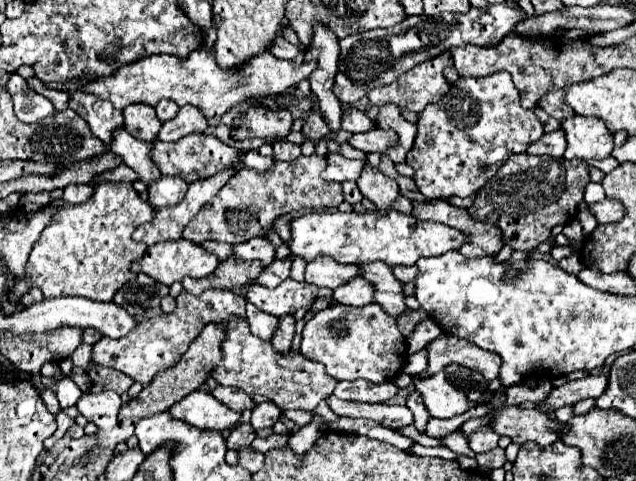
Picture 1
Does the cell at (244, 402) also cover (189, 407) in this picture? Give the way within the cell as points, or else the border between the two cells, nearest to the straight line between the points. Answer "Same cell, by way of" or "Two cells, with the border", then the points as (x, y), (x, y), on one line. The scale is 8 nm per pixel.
Two cells, with the border (209, 392), (215, 398), (215, 401), (224, 404), (224, 406), (227, 406), (228, 408), (235, 410), (236, 412), (242, 413)

